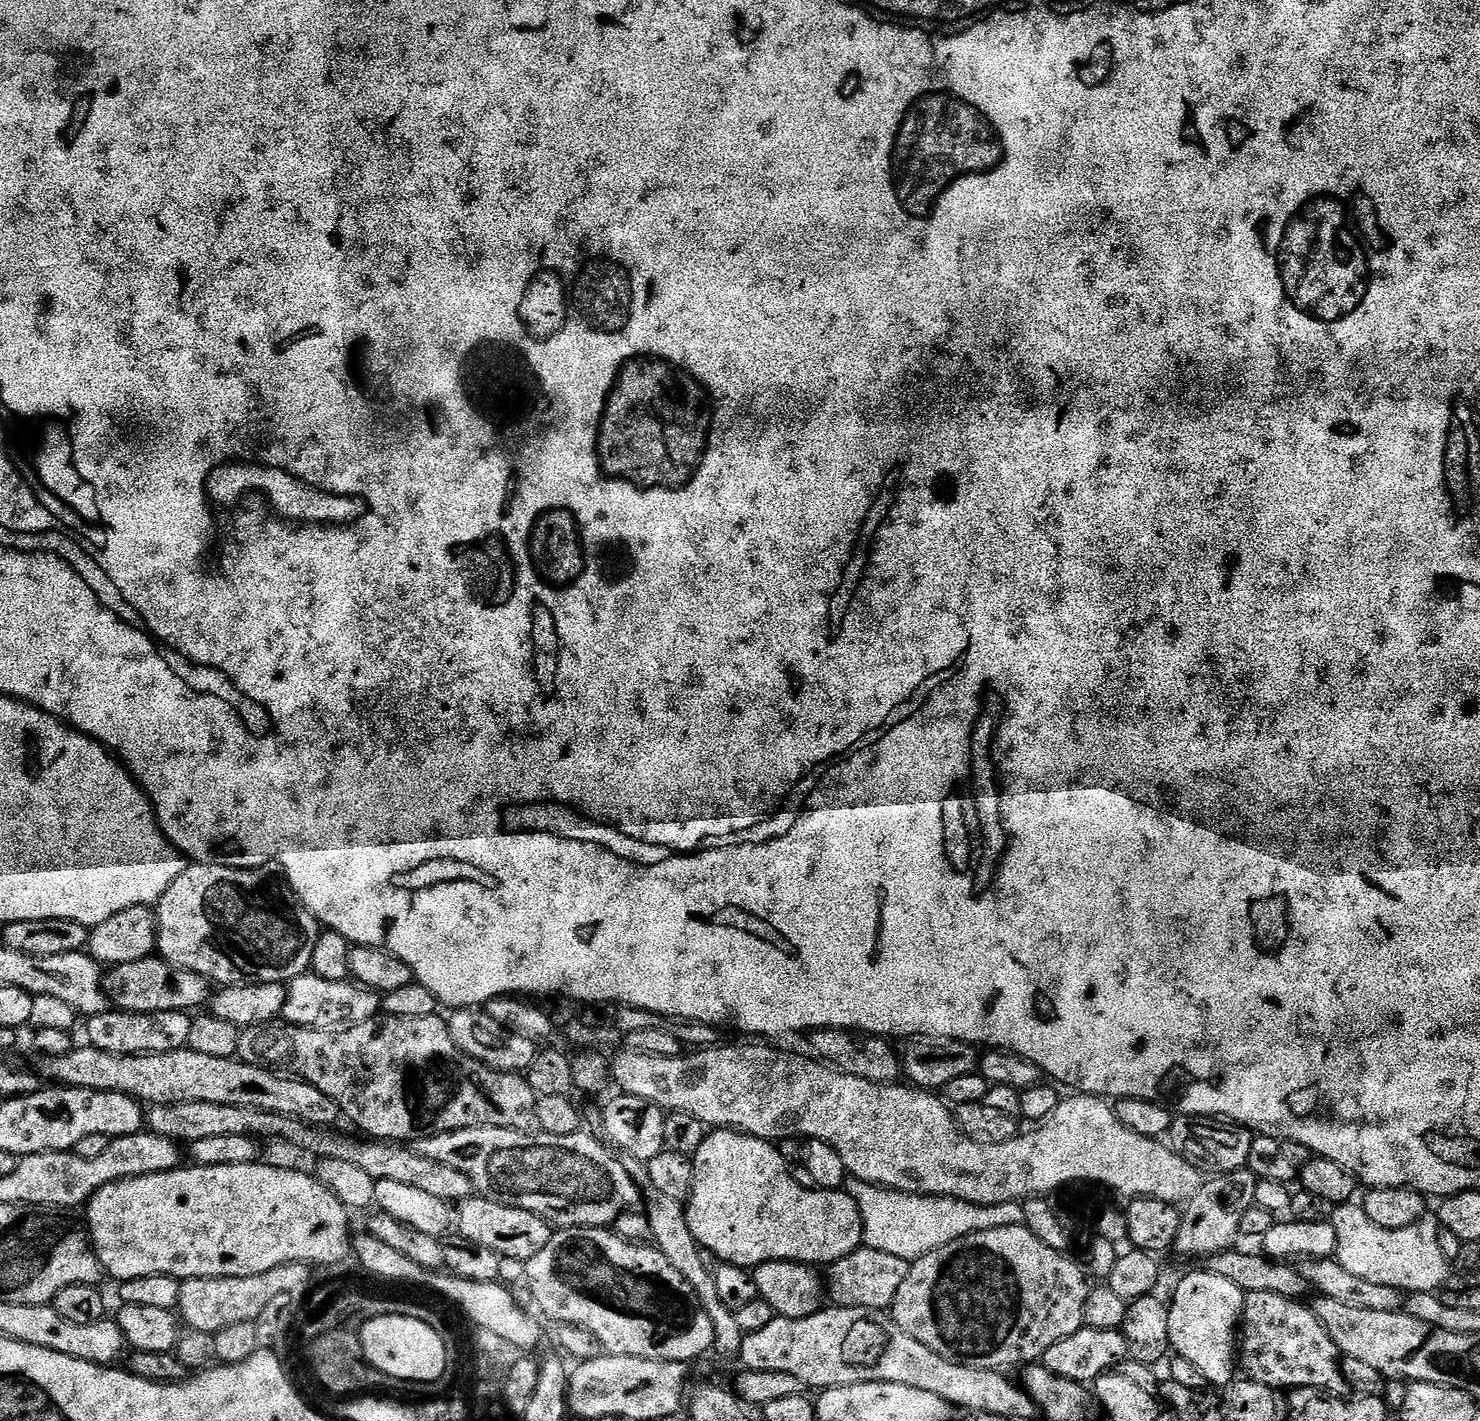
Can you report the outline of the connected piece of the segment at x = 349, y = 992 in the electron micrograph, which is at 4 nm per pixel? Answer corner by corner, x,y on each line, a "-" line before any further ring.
311,974
296,976
287,985
286,1006
282,1016
290,1024
301,1024
307,1028
336,1030
341,1026
361,1024
381,1015
381,993
353,982
351,979
330,982
330,978
318,978

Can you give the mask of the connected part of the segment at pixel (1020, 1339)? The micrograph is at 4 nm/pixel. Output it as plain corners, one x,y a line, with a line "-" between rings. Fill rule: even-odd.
1006,1226
998,1230
975,1232
966,1238
958,1238
954,1242
926,1254
920,1260
911,1261
911,1268
906,1274
906,1280
902,1286
899,1286
897,1296
890,1307
890,1315
898,1326
902,1326
902,1330
906,1330
906,1334
910,1334
910,1338
918,1338
918,1342
922,1342
922,1346
930,1346
930,1350
934,1350
934,1354
952,1360
956,1364
993,1370
1009,1370
1008,1368
1016,1367
1019,1369
1021,1366
1043,1361
1046,1350
1050,1350
1050,1346
1054,1346
1054,1342
1062,1342
1062,1338
1070,1338
1070,1334
1074,1334
1079,1328
1084,1327
1084,1307
1090,1280
1086,1272
1086,1277
1084,1277
1083,1270
1070,1257
1071,1255
1058,1250
1050,1250
1050,1246
1046,1246
1046,1242
1039,1240
1030,1229
1023,1226

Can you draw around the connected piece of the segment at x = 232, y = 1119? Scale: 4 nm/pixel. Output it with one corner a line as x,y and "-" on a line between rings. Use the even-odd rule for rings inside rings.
174,1102
173,1104
153,1104
146,1112
147,1131
154,1134
162,1134
162,1138
170,1138
177,1142
191,1142
202,1138
218,1138
225,1134
242,1134
243,1136
281,1136
284,1140
289,1140
292,1144
297,1144
300,1148
305,1148
308,1152
313,1152
316,1158
325,1156
340,1156
344,1160
354,1162
354,1166
362,1166
366,1174
375,1180
385,1180
386,1182
403,1182
406,1186
415,1186
418,1190
423,1190
426,1194
434,1194
436,1198
442,1198
449,1202
459,1202
467,1200
473,1195
474,1189
472,1180
462,1170
454,1170
454,1166
444,1166
442,1162
436,1162
434,1158
426,1158
416,1152
415,1147
405,1146
400,1142
389,1142
387,1140
374,1140
362,1138
360,1142
354,1140
348,1142
340,1141
338,1137
331,1136
331,1131
321,1130
313,1125
305,1124
302,1120
295,1120
293,1116
283,1116
274,1114
266,1110
258,1110
250,1106
222,1106
218,1102

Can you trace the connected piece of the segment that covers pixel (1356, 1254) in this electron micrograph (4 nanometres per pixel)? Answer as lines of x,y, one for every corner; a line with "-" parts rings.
1359,1203
1341,1204
1330,1216
1337,1231
1334,1258
1350,1274
1366,1278
1366,1282
1378,1282
1378,1286
1394,1286
1402,1293
1434,1292
1443,1289
1450,1275
1450,1261
1438,1246
1438,1230
1441,1228
1435,1215
1426,1214
1414,1226
1402,1226
1402,1230
1382,1230
1366,1218

